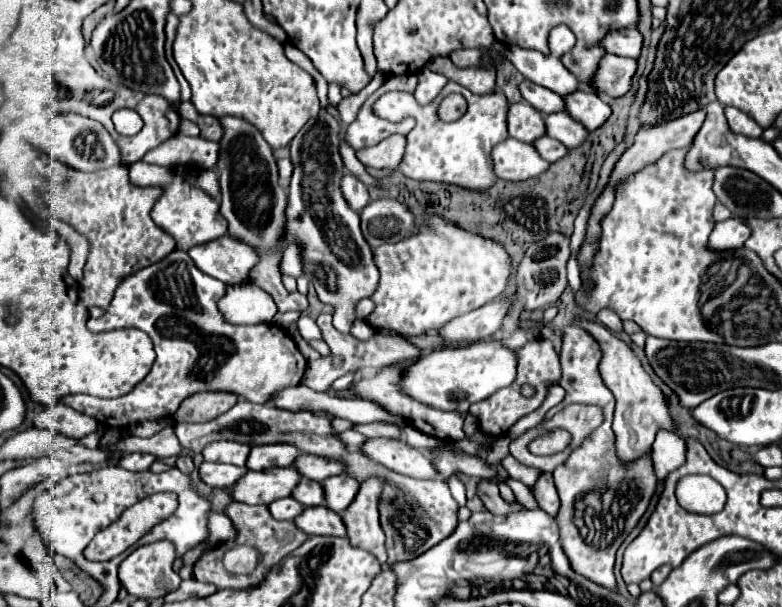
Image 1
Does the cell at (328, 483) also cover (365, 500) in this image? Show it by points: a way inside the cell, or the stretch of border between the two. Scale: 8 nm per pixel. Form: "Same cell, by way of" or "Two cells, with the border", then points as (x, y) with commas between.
Two cells, with the border (341, 515), (349, 507), (349, 504), (351, 504), (351, 502), (354, 500), (354, 497), (357, 495), (360, 483)

